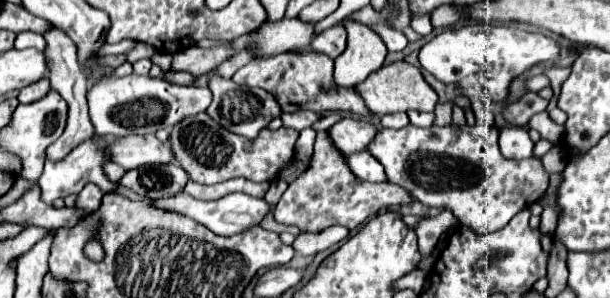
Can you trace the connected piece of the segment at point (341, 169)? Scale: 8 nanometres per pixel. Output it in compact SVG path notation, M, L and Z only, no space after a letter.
M326 130L318 131L314 144L314 159L312 159L312 165L308 167L308 171L304 171L296 181L292 181L288 185L288 189L284 191L282 199L278 201L278 205L274 207L274 217L278 223L288 223L288 225L296 225L298 229L302 231L322 231L330 225L344 225L348 229L354 229L358 227L360 223L364 223L368 217L376 215L382 207L402 207L404 203L410 201L410 193L394 183L366 183L366 181L360 181L356 179L346 161L342 161L342 153L338 153L332 145L330 145L330 139L328 139L328 133Z

